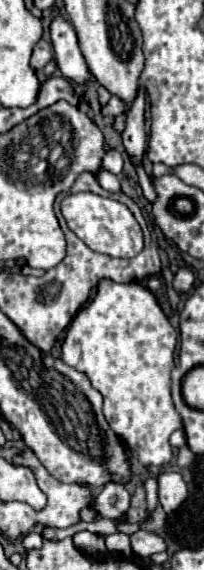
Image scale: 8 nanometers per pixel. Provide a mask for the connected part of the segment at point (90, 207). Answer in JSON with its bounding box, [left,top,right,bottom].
[62,194,144,258]

